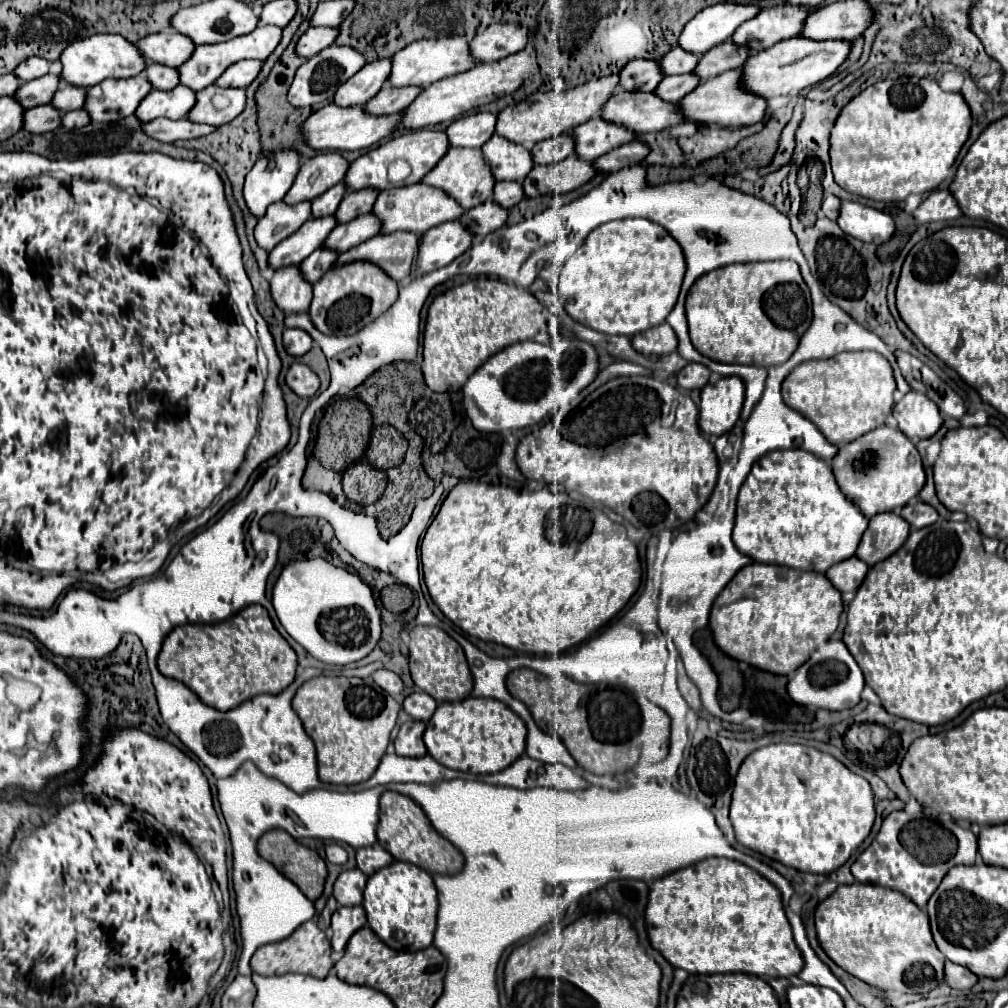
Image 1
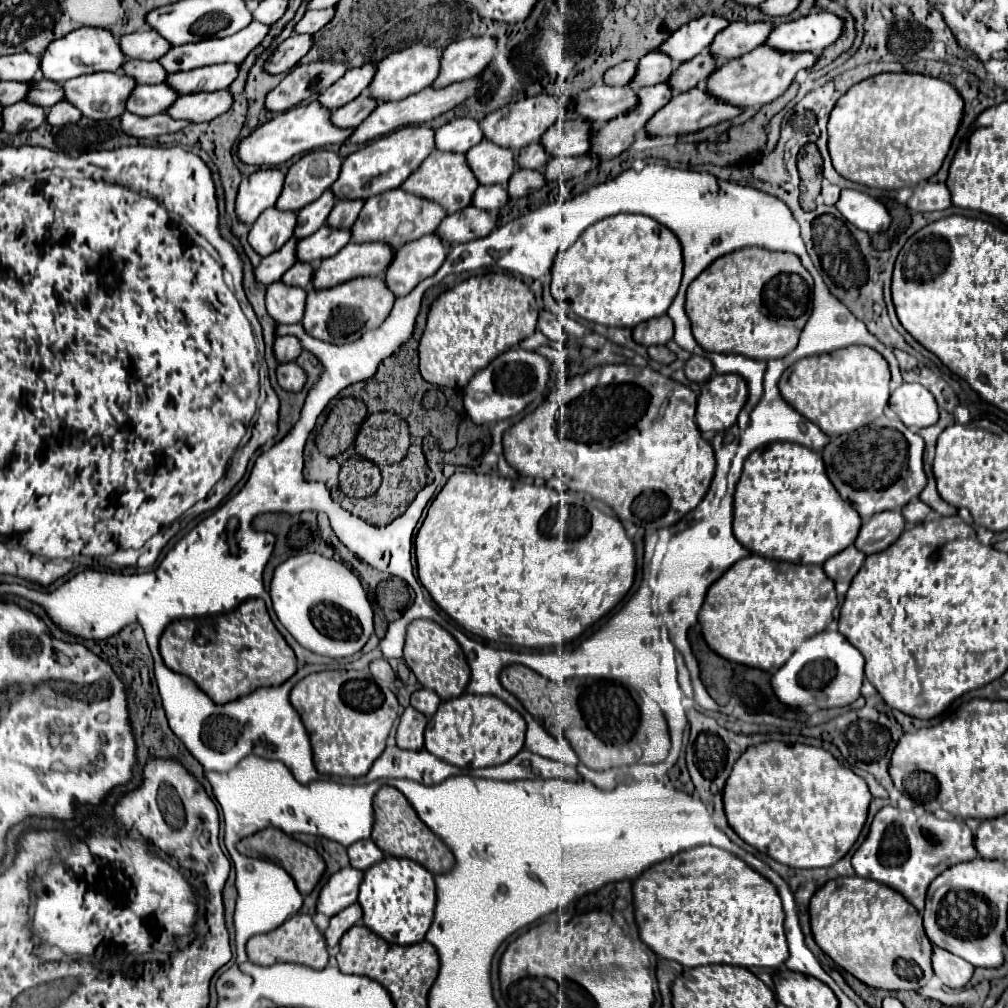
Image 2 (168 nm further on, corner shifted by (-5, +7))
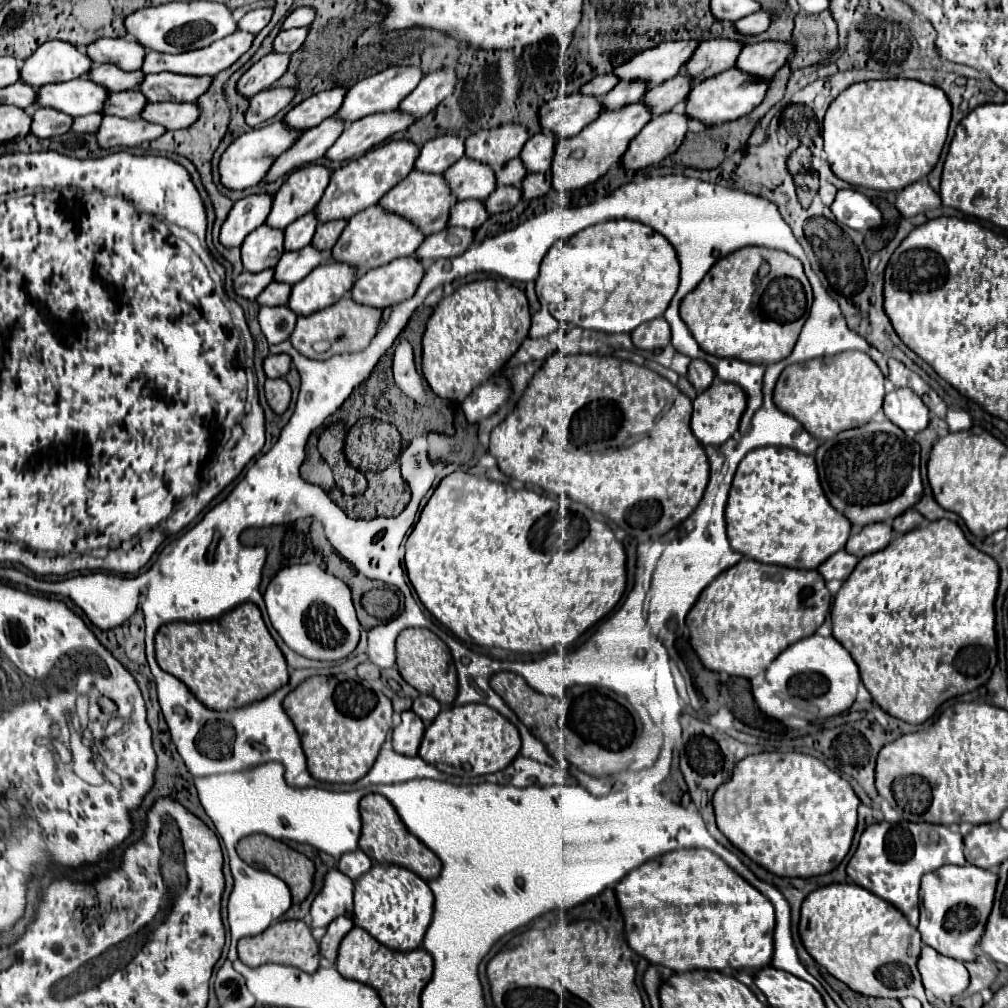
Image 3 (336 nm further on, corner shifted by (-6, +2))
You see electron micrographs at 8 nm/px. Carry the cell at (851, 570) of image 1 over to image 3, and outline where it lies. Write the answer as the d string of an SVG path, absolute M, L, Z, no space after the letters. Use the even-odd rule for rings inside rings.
M838 551L834 553L830 559L826 559L822 563L822 567L818 567L820 575L826 579L826 581L832 581L832 579L838 579L838 581L844 581L856 567L858 563L858 557L856 555L850 555L848 551Z

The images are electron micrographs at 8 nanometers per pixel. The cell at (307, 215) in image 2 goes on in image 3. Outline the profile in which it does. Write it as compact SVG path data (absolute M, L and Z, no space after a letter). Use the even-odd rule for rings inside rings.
M308 213L302 219L296 219L290 227L284 229L284 249L286 251L298 251L312 243L312 237L318 227L316 213Z

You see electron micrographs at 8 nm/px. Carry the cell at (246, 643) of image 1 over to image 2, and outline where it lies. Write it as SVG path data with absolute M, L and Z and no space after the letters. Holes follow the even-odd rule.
M261 598L245 600L225 614L173 620L161 634L159 652L167 668L189 676L215 704L233 702L261 686L281 686L297 670L297 658L273 626Z

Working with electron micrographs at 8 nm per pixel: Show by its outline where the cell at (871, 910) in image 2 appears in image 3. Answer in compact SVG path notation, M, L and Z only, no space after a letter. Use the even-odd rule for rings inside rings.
M834 883L812 891L802 903L800 917L800 937L808 953L836 979L846 983L852 991L870 997L916 997L924 1001L922 977L918 971L918 955L920 955L920 933L916 927L908 923L904 913L890 905L888 901L876 897L874 893L862 889L856 883Z

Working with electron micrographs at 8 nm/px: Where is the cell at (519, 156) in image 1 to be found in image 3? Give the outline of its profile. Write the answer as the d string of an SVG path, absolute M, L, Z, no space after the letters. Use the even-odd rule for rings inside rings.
M462 157L444 175L458 201L464 201L464 199L484 201L496 189L494 169L486 167L484 163L474 163L474 159Z

